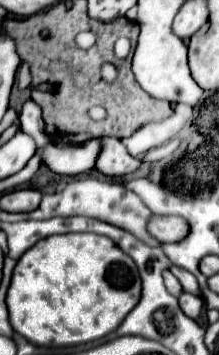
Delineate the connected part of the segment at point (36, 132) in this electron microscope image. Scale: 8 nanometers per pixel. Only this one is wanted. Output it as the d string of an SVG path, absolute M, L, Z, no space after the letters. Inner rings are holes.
M29 99L29 101L23 105L23 111L21 111L19 119L21 119L21 129L23 129L25 133L29 133L29 135L37 141L37 147L43 147L43 145L49 143L49 137L47 137L45 131L43 131L41 109L39 109L39 105L35 105L35 101Z

